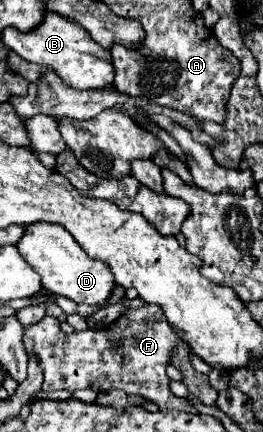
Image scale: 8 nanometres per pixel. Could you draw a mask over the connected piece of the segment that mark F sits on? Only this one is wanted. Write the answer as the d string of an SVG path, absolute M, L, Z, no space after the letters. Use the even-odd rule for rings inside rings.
M160 305L130 309L128 315L124 315L106 331L88 329L66 335L54 317L44 317L34 325L24 327L24 349L28 355L38 359L38 365L44 371L44 391L94 389L100 393L124 389L130 395L140 395L144 401L156 403L160 410L176 409L194 415L198 409L188 399L180 399L170 391L170 379L166 375L166 367L172 363L178 343L182 343L182 337L168 323ZM116 337L124 337L126 341L120 351L112 353L110 343Z

